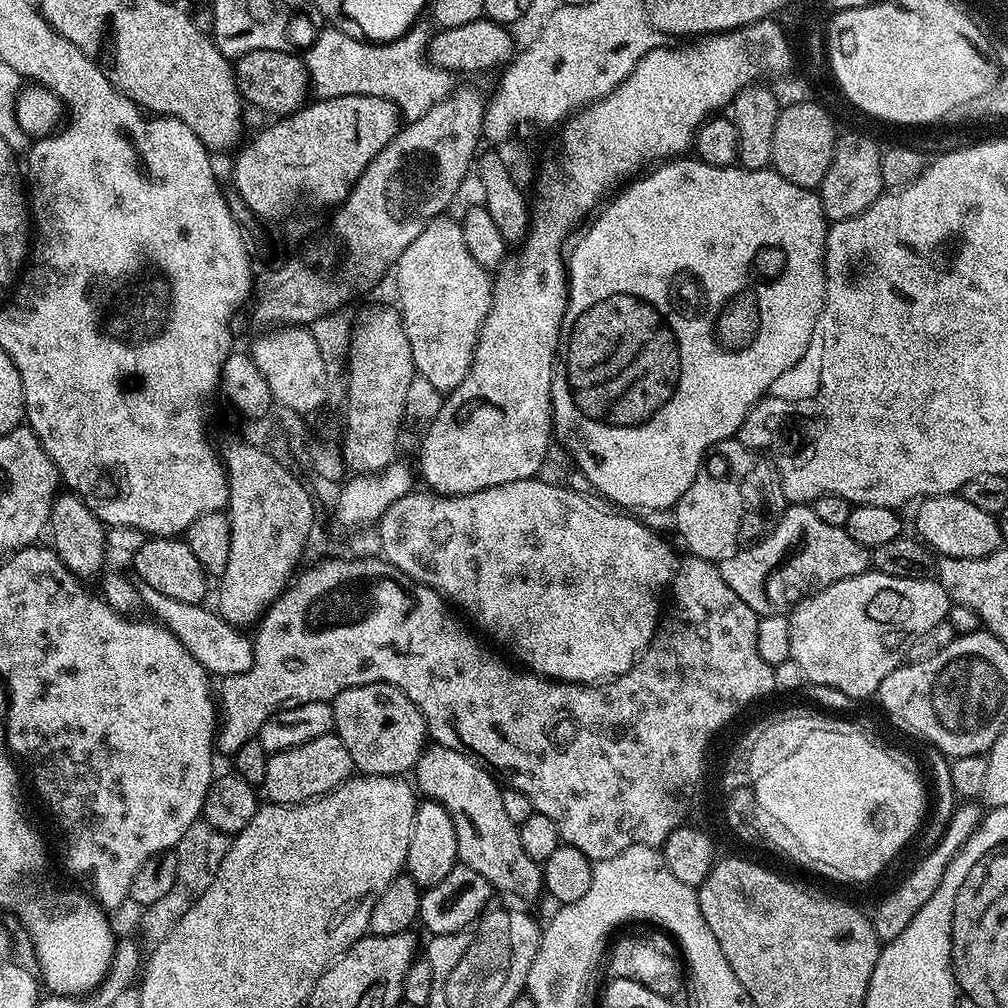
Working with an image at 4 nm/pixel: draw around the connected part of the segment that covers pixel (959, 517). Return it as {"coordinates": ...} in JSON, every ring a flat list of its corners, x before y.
{"coordinates":[[963,495,929,496,920,506,916,512,915,531,919,539,941,557,982,558,1000,551,1005,543,1000,533,999,519,993,513,966,502]]}

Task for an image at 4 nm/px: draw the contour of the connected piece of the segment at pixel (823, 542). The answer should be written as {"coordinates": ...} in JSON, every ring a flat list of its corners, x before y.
{"coordinates":[[804,502,789,503,770,531,761,535,759,539,757,544,752,544,749,548,741,547,730,558,719,561,718,567,730,588,760,618,791,613,809,597,830,587,831,584,854,578,872,568,872,553,869,548,854,542,854,538,850,538,844,527,830,526,822,522,822,518,818,518,818,514,814,514,814,510]]}

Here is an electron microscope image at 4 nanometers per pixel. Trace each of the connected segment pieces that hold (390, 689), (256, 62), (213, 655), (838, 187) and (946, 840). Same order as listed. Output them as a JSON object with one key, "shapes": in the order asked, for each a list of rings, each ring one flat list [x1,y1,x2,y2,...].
{"shapes":[[[367,684,342,690,331,701,335,735,350,750,353,765,365,776,403,777,415,769,426,747,424,715,394,686]],[[289,49,252,51,239,57,234,66,241,97,274,118,298,111,307,103,312,90,307,61,291,52]],[[141,583,138,589,141,605,145,609,148,607,157,616,153,617,163,627,168,628,170,634,174,634,174,638,178,638,178,642,182,642,184,649,204,667,205,672,213,677,223,678,242,674,250,668,252,665,252,640,244,637,239,629,226,623,220,617,219,611,213,610,211,607,209,607,210,609,204,608,203,603,178,602,166,594,162,594,162,590,154,590,154,586,149,584]],[[860,132,837,135,830,170,826,170,826,178,822,178,818,189,824,214,829,221,845,220,862,214,885,191,882,182,881,151,881,145,876,145,870,137,863,136]],[[960,802,953,807,951,817,947,821,948,829,945,830,944,837,937,842,936,849,929,856,922,857,913,866,912,873,889,896,882,897,880,905,870,912,872,929,879,940,887,942,898,938,898,934,902,934,902,930,910,926,914,914,918,914,918,910,922,910,922,906,930,902,934,890,938,890,938,882,942,882,942,874,946,874,946,866,954,859,956,851,966,843,970,834,974,834,974,830,978,830,985,815,985,809,976,802]]]}

